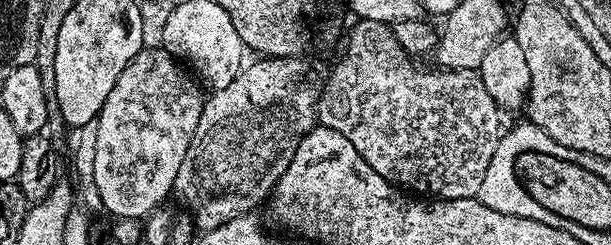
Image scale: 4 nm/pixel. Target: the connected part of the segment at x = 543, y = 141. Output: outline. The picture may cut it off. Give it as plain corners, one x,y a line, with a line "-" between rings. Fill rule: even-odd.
531,122
523,123
517,128
510,129
509,132
507,129
501,135
498,146
494,150
494,158
490,158
490,166
486,166
486,178
482,178
478,199
486,206
490,206
490,210
509,212
511,216
530,218
534,222
546,222
547,225
557,225
554,210
546,210
546,206
538,206
538,202
534,202
534,198
530,198
530,194
520,181
520,175
516,172
516,163
518,158
527,152
559,156
562,149
560,144
554,142
554,138
550,138
539,126

